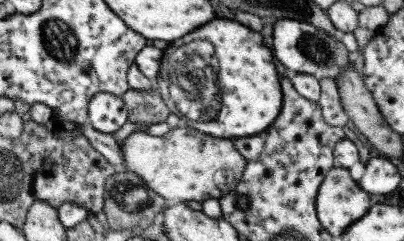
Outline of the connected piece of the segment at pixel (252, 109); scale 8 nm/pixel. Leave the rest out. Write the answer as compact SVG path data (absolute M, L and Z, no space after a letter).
M214 18L204 26L196 28L194 32L172 41L161 50L156 88L160 91L170 114L180 118L183 125L208 134L212 138L256 136L276 120L282 106L280 75L272 63L272 55L271 49L264 46L259 32L248 30L246 26L240 26L232 20Z

